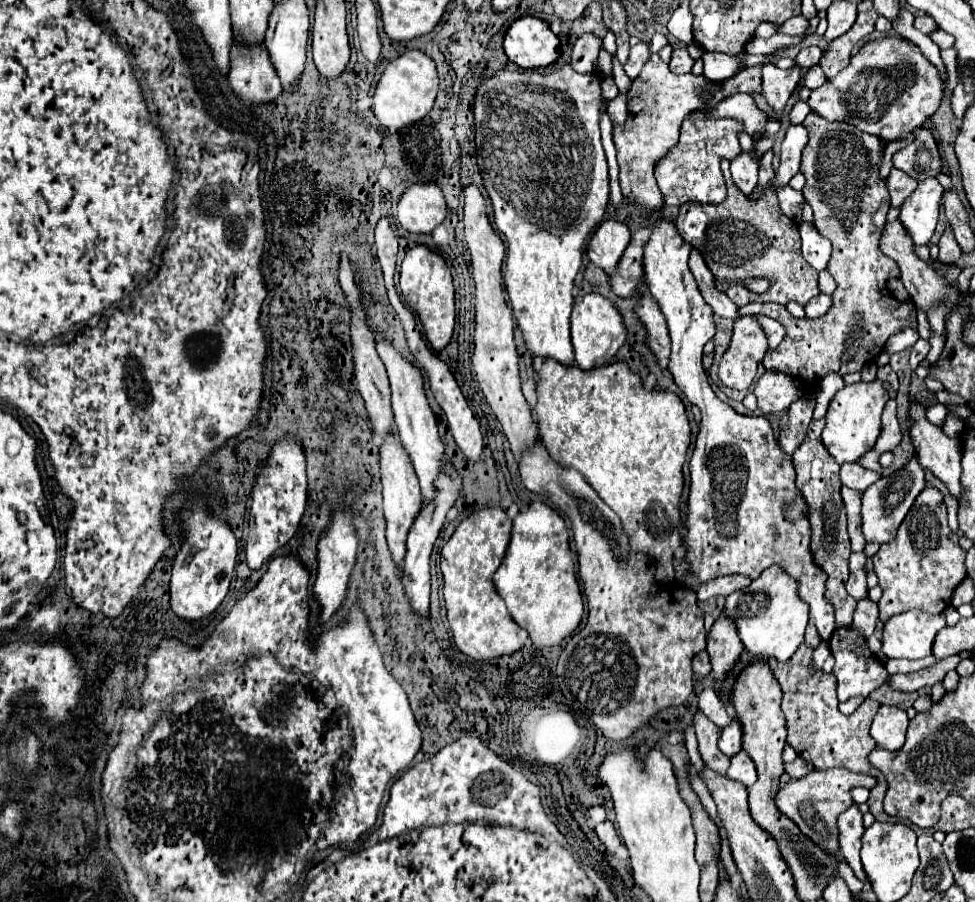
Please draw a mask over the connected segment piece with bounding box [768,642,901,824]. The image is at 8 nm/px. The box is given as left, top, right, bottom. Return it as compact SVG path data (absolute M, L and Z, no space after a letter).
M800 644L800 650L794 652L794 656L786 662L778 660L768 660L776 680L782 686L784 700L782 700L782 710L786 714L788 722L788 746L792 746L800 758L806 762L810 760L814 768L824 770L824 768L834 768L842 766L852 772L866 772L870 776L876 776L878 786L870 790L868 806L874 818L880 822L898 823L901 819L890 817L882 810L882 800L886 794L886 778L882 772L878 772L872 764L868 764L868 754L876 748L874 738L870 736L870 724L880 708L880 704L872 698L866 698L864 704L850 716L844 716L838 710L838 696L836 696L836 676L826 674L822 670L812 670L812 648L808 644Z

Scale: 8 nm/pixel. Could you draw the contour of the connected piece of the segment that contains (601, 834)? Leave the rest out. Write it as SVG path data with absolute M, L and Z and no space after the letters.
M610 820L598 824L595 831L598 838L600 838L600 842L602 842L610 852L614 852L614 850L622 844L621 838L618 832L616 832L616 826L614 826Z

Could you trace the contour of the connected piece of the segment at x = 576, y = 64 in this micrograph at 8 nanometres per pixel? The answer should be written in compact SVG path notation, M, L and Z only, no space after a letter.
M593 34L579 37L572 48L570 63L572 68L580 74L601 72L597 62L601 43L602 40Z

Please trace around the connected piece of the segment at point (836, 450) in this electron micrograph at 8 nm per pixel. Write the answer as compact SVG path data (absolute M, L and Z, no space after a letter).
M880 380L848 384L834 394L834 398L830 400L828 414L826 414L822 442L838 464L856 462L860 456L864 456L868 450L874 448L882 430L880 416L886 402L888 402L888 392L882 388Z

